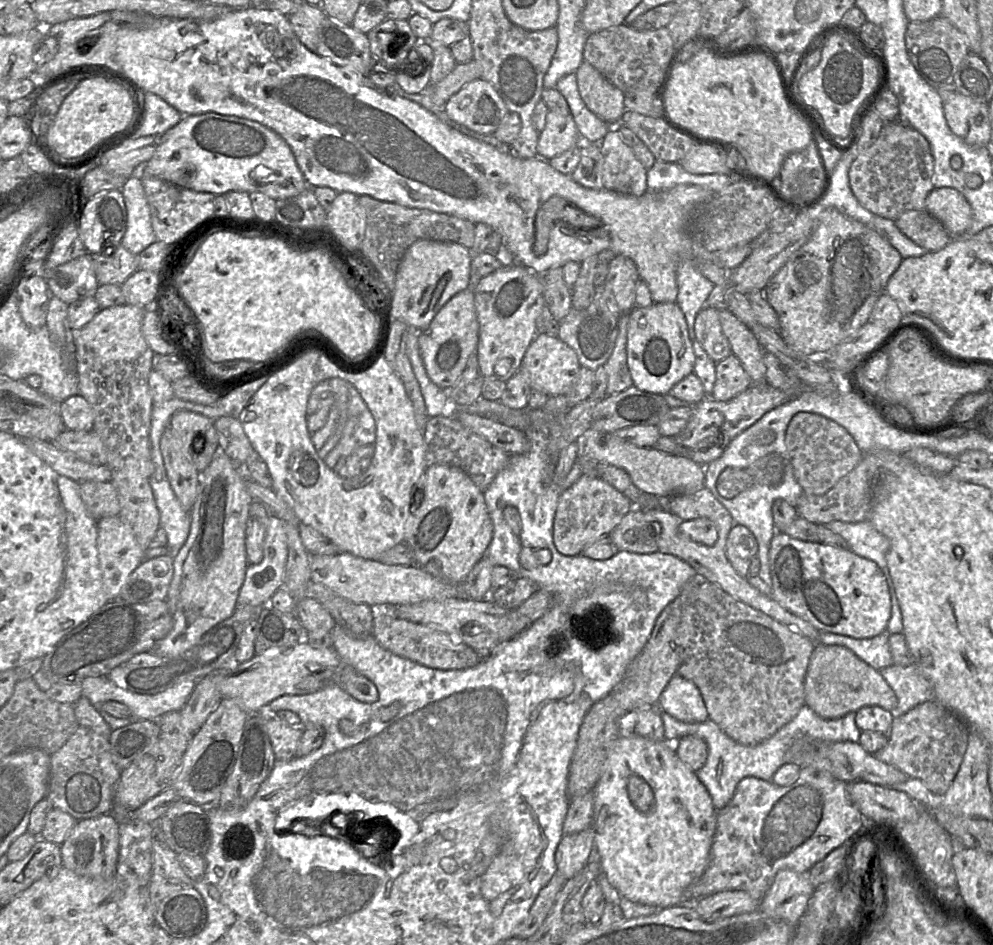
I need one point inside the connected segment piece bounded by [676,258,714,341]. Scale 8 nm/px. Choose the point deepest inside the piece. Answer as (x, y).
(693, 288)

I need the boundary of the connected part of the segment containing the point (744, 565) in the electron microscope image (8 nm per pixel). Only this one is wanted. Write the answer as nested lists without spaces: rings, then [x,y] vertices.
[[[735,524],[726,541],[726,555],[734,569],[742,577],[749,577],[751,561],[758,552],[758,541],[744,525]]]

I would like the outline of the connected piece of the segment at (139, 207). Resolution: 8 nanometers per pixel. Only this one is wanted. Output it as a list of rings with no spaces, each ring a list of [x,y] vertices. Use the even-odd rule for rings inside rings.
[[[143,165],[136,169],[121,189],[127,210],[127,229],[121,245],[135,255],[158,241],[152,227],[142,179]]]

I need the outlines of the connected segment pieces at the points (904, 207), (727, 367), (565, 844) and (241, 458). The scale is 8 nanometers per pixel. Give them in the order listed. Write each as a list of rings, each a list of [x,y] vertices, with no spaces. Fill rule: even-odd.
[[[900,120],[885,122],[877,140],[854,159],[849,171],[850,187],[859,202],[875,215],[895,221],[908,210],[924,210],[926,198],[934,189],[934,159],[928,140]]]
[[[730,354],[716,363],[716,381],[711,397],[716,401],[728,401],[752,385],[739,359]]]
[[[592,828],[564,835],[555,854],[557,873],[564,876],[566,880],[573,878],[593,858],[594,850],[595,841]]]
[[[221,416],[214,421],[218,444],[236,464],[245,465],[256,451],[238,418]]]

